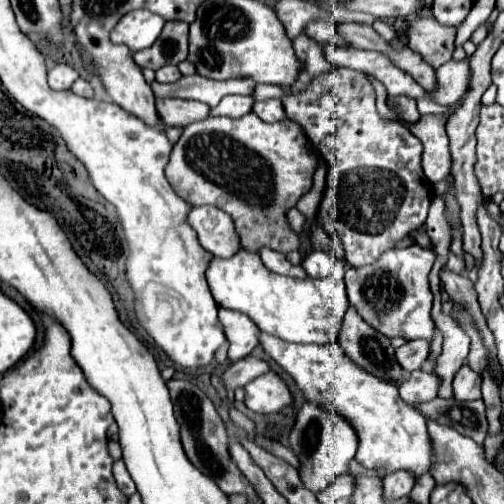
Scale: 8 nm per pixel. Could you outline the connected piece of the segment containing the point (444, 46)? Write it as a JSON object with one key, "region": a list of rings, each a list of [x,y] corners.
{"region":[[[414,18],[408,26],[408,48],[414,50],[416,54],[422,56],[424,62],[428,62],[432,68],[442,66],[444,62],[452,60],[452,52],[454,52],[454,28],[442,26],[438,24],[434,18]]]}

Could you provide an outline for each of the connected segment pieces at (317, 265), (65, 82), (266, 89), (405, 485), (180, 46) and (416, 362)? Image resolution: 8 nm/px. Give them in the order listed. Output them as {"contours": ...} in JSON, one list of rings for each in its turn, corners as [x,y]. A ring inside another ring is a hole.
{"contours":[[[[324,250],[310,252],[302,262],[302,268],[306,270],[306,274],[310,278],[326,278],[326,276],[330,276],[332,266],[334,266],[334,256],[324,252]]],[[[56,64],[48,70],[48,84],[54,90],[68,90],[72,82],[78,78],[78,72],[68,64]]],[[[258,84],[256,92],[254,92],[254,100],[266,100],[266,98],[282,98],[284,96],[284,88],[280,86],[268,86],[268,84]]],[[[396,470],[394,474],[384,476],[382,486],[384,486],[384,494],[388,498],[398,498],[398,496],[410,496],[412,484],[414,484],[414,474],[406,474],[406,470]]],[[[170,20],[166,22],[160,38],[146,50],[134,52],[134,60],[140,68],[158,70],[166,64],[178,64],[188,54],[188,22]]],[[[418,338],[418,340],[410,340],[406,344],[402,344],[400,348],[396,348],[396,360],[402,366],[404,372],[412,372],[418,370],[430,354],[430,342]]]]}

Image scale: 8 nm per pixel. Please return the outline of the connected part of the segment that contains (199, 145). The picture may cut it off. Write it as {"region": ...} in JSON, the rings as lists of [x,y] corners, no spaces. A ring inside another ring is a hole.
{"region":[[[248,112],[248,116],[240,118],[216,116],[186,126],[170,154],[166,178],[184,202],[192,206],[212,204],[230,214],[242,250],[258,254],[260,248],[272,248],[280,254],[288,254],[292,250],[300,250],[300,236],[294,230],[290,230],[286,214],[312,188],[314,170],[316,158],[308,150],[308,140],[302,132],[302,126],[298,126],[290,118],[268,124],[262,122],[254,112]]]}

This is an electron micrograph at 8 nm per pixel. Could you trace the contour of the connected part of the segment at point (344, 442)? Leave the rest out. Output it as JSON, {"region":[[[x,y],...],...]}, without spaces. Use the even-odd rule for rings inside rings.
{"region":[[[304,404],[302,410],[298,412],[288,440],[292,452],[300,462],[298,466],[300,480],[312,494],[324,492],[334,478],[348,474],[348,466],[356,454],[356,444],[358,444],[358,438],[354,436],[354,428],[348,422],[344,422],[338,414],[330,414],[310,404]]]}

